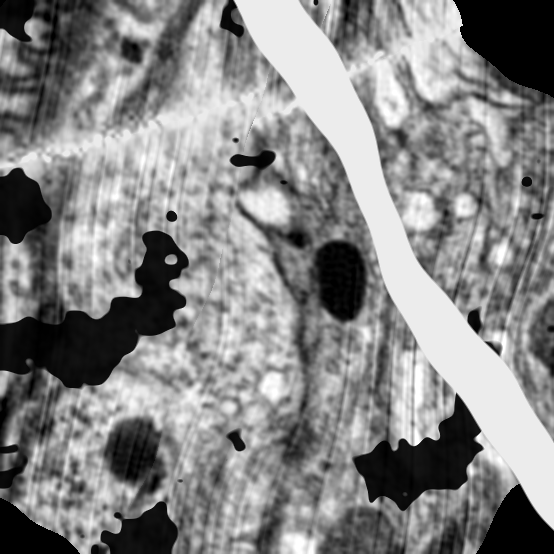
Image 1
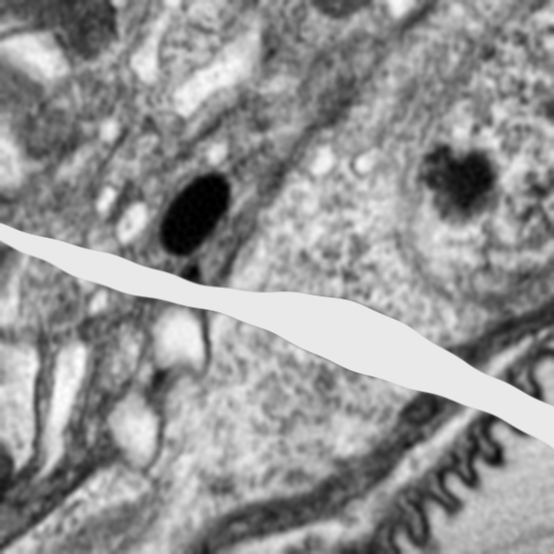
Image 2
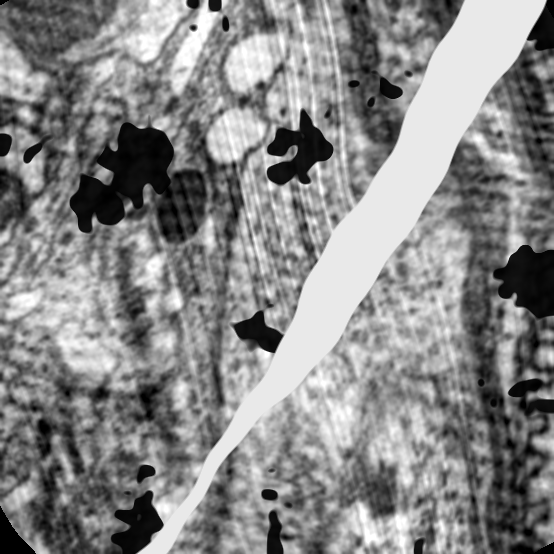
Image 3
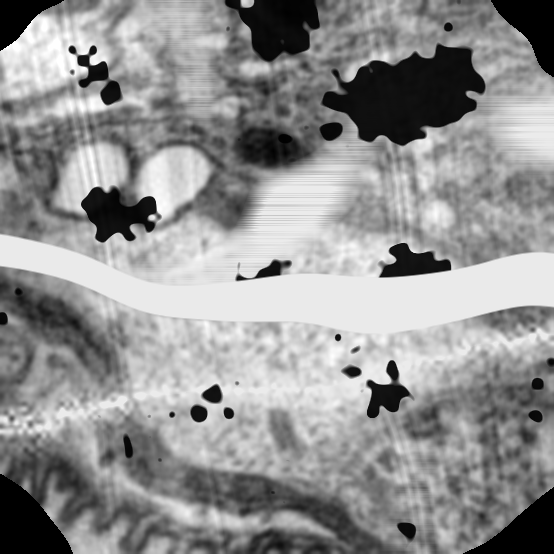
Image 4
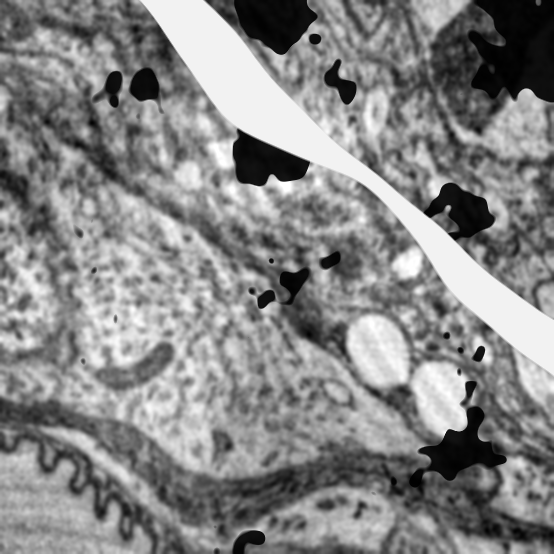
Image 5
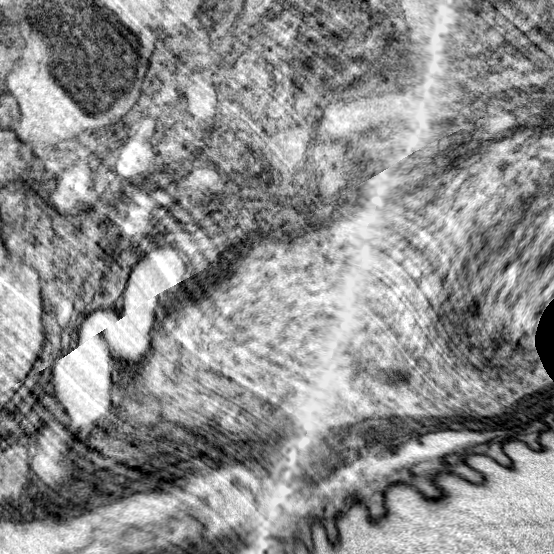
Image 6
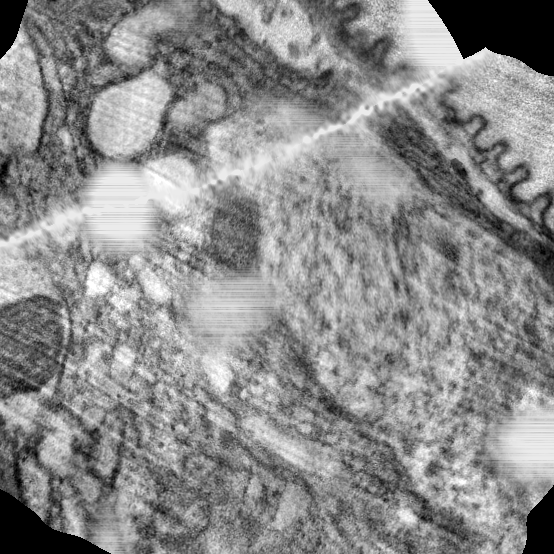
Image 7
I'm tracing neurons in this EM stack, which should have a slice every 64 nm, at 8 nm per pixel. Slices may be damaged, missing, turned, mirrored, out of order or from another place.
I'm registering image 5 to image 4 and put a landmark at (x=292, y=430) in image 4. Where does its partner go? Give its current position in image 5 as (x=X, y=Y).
(x=140, y=360)

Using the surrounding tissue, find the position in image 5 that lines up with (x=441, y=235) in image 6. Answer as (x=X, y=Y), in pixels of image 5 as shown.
(x=93, y=247)

